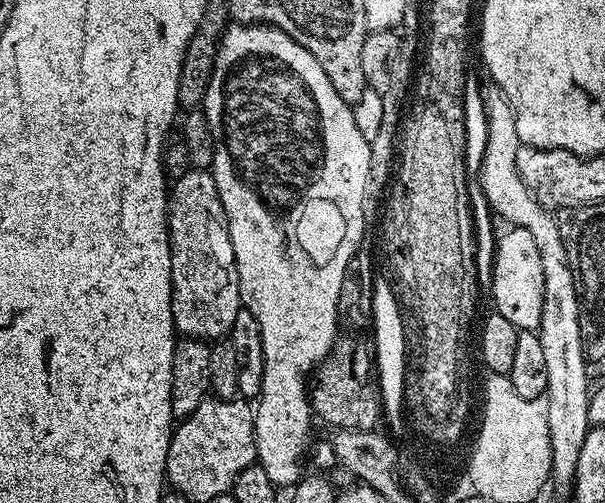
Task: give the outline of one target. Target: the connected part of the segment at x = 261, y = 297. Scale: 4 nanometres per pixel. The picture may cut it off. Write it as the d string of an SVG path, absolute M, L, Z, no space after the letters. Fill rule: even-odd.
M261 26L256 29L257 41L253 48L257 52L237 52L233 44L222 43L218 47L217 54L213 58L213 71L209 74L209 85L207 94L203 101L203 119L209 125L209 136L213 139L213 162L211 171L215 178L215 186L219 190L219 198L223 202L223 219L229 225L229 237L231 246L235 250L235 262L237 263L237 273L239 274L239 290L241 291L241 302L244 308L255 318L257 329L261 335L261 357L263 366L261 367L261 394L255 400L255 415L253 425L255 426L255 442L257 443L256 463L263 466L267 478L273 485L281 484L296 485L302 475L300 464L301 455L305 452L305 447L309 444L309 427L315 421L314 413L311 411L309 402L309 388L307 387L307 376L305 372L312 373L314 369L325 363L327 357L334 351L339 340L339 329L337 326L337 303L339 302L339 290L343 286L343 278L347 266L358 255L357 247L361 244L361 239L365 236L367 225L363 214L363 194L367 183L368 170L371 166L370 141L359 134L359 126L355 126L352 107L345 99L331 86L331 78L319 66L319 62L309 51L298 46L294 37L288 36L281 28L272 26ZM323 200L333 200L345 210L347 218L347 232L343 236L343 244L339 244L335 256L341 260L331 260L327 268L313 268L307 260L305 254L301 254L301 244L295 234L295 220L307 220L311 218L315 202Z

